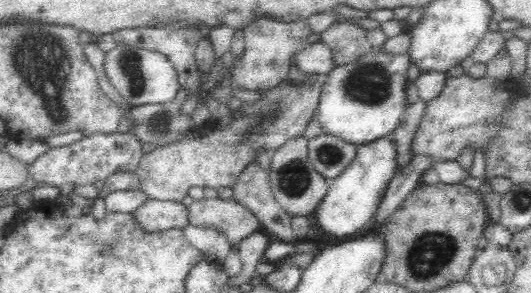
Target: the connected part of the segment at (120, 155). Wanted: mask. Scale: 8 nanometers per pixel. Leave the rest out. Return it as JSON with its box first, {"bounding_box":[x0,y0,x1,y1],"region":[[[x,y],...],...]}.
{"bounding_box":[26,131,145,188],"region":[[[116,131],[111,134],[95,133],[70,145],[50,148],[29,166],[26,165],[26,169],[33,184],[50,184],[57,188],[64,185],[88,185],[88,183],[99,185],[110,173],[135,172],[144,152],[145,146],[132,131]]]}

